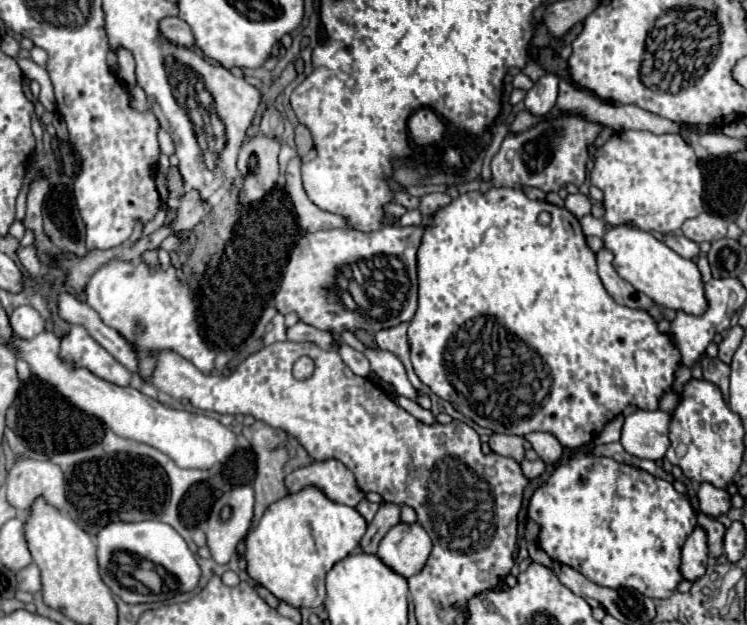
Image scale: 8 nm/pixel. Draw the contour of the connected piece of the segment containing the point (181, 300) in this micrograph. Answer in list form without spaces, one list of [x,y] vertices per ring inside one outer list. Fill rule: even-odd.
[[[112,260],[102,266],[86,284],[86,302],[98,312],[102,322],[110,328],[116,328],[124,338],[130,342],[140,344],[140,376],[144,380],[150,378],[154,368],[152,354],[158,350],[174,350],[202,372],[212,372],[214,368],[214,354],[206,346],[200,336],[198,322],[196,322],[196,298],[184,286],[176,270],[160,270],[150,274],[144,262],[122,262]]]

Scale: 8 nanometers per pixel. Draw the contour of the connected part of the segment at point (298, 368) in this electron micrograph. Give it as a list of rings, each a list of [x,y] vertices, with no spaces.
[[[310,358],[308,360],[298,360],[294,364],[294,376],[296,378],[308,378],[312,374],[312,370],[314,370],[314,364],[312,364]]]

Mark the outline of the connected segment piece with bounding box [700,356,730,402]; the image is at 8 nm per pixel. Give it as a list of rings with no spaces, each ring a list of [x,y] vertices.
[[[702,356],[700,366],[702,366],[702,372],[704,372],[704,378],[706,378],[708,382],[714,382],[714,384],[720,388],[724,400],[728,402],[728,378],[730,378],[730,366],[724,364],[724,362],[718,360],[718,358],[706,358],[706,356]]]

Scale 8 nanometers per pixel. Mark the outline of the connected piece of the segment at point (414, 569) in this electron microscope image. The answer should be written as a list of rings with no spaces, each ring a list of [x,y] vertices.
[[[396,524],[382,538],[378,558],[396,574],[410,578],[422,570],[430,552],[430,536],[420,524]]]

